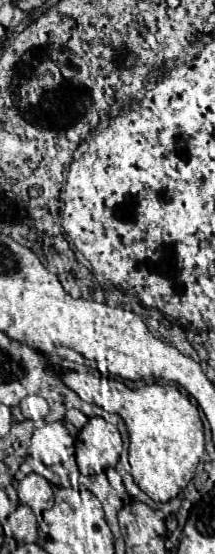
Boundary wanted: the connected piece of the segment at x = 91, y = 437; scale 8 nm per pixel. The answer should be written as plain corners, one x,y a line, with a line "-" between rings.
91,417
75,443
75,457
81,475
95,475
103,473
107,467
115,467
122,449
118,428
103,417

